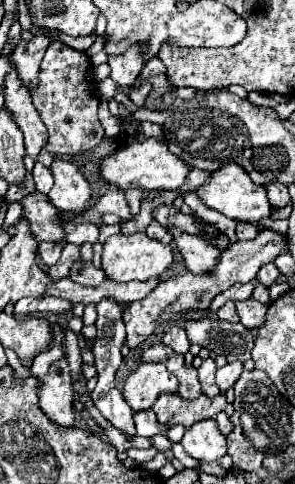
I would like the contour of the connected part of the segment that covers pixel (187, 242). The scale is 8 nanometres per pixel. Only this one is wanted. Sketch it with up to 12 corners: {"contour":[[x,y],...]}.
{"contour":[[170,229],[192,273],[210,273],[220,257],[198,235]]}

